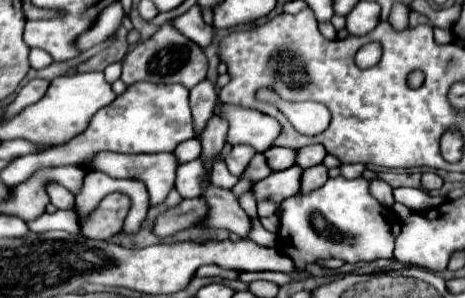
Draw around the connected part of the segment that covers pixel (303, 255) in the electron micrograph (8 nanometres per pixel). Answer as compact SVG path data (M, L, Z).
M328 178L328 182L312 194L296 194L280 206L282 216L278 244L282 244L282 248L296 250L284 254L292 256L300 268L304 268L306 262L316 262L318 258L340 258L348 264L394 258L394 240L400 234L402 224L394 212L370 196L366 178Z

